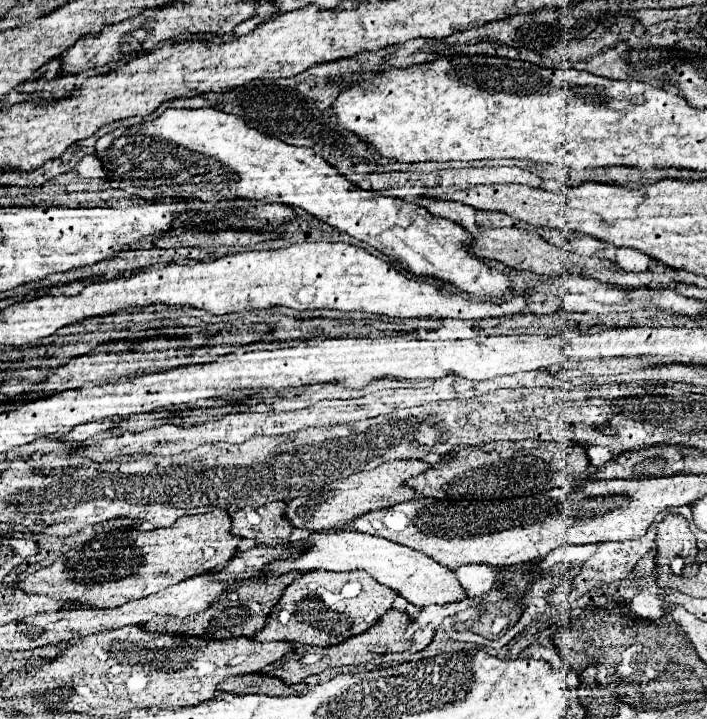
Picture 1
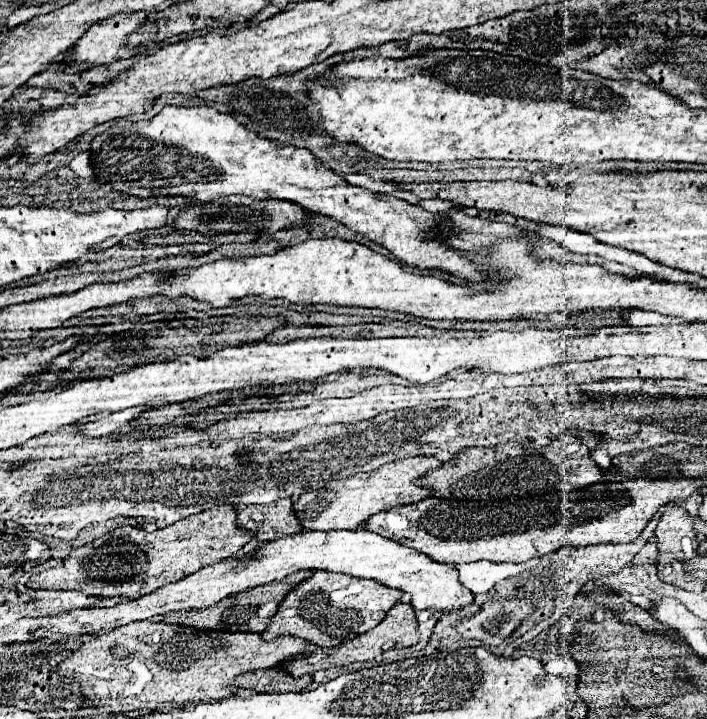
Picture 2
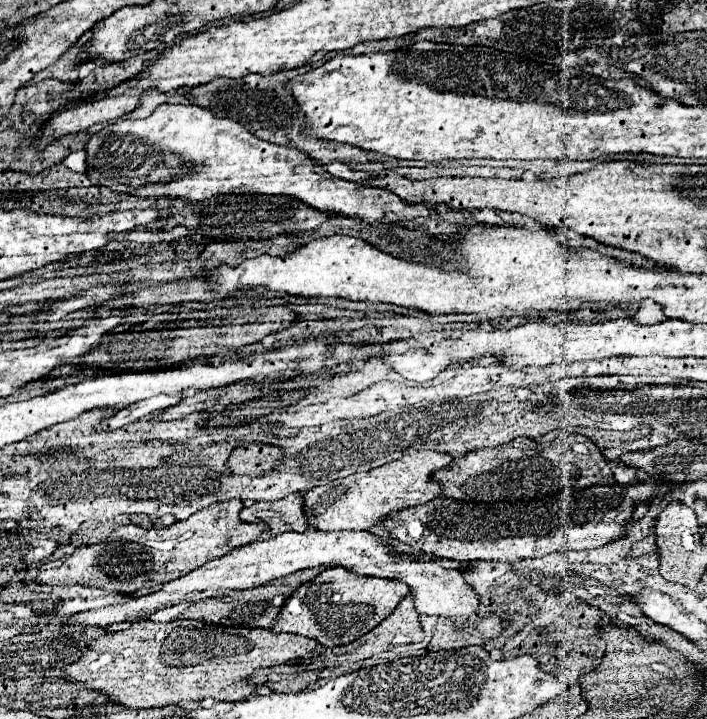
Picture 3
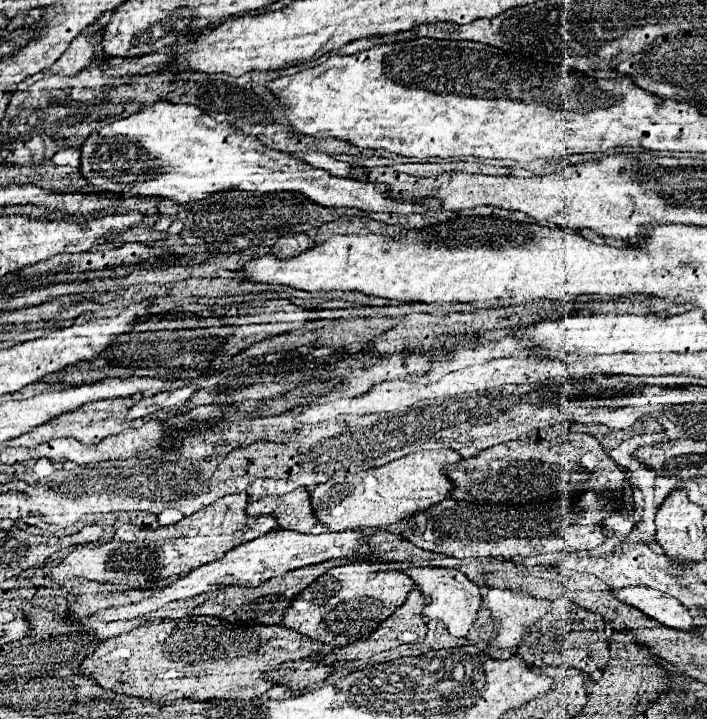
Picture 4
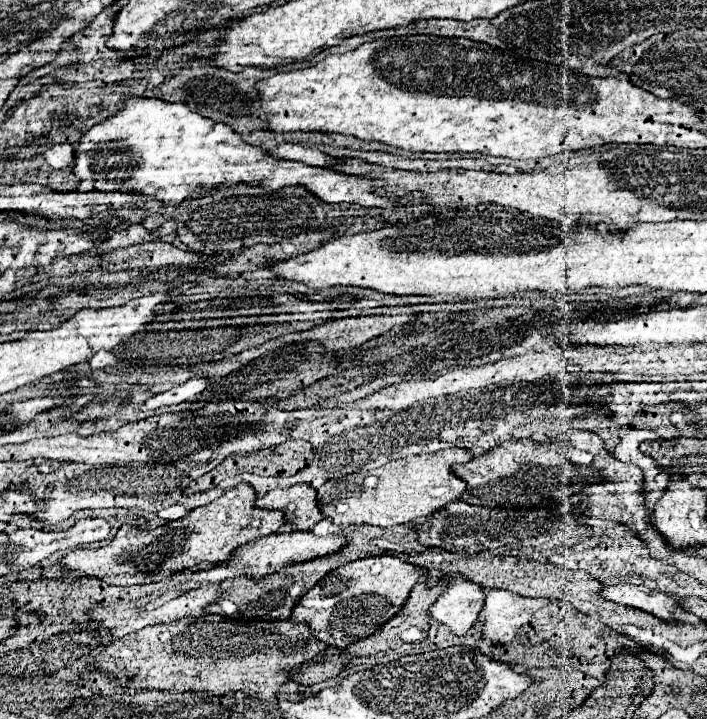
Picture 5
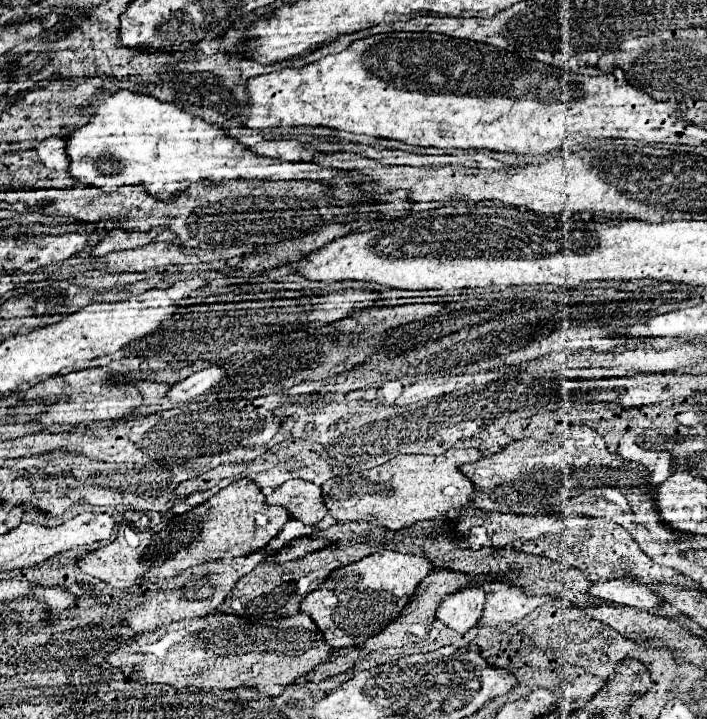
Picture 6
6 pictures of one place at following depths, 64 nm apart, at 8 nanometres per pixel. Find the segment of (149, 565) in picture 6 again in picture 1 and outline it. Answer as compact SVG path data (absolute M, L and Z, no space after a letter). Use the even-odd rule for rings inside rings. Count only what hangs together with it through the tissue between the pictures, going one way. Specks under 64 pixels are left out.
M214 508L198 516L182 516L168 528L158 528L150 532L126 528L126 530L112 530L108 534L98 534L94 540L86 542L84 546L78 546L70 550L68 554L62 554L60 558L56 558L52 566L40 568L38 572L22 578L18 582L18 588L22 588L26 594L42 594L54 600L68 600L76 606L88 606L88 608L98 608L98 610L116 608L116 606L122 606L124 602L156 594L158 590L178 584L182 580L188 580L192 576L222 568L236 554L238 540L240 540L236 536L230 536L230 524L232 524L230 516L222 508Z

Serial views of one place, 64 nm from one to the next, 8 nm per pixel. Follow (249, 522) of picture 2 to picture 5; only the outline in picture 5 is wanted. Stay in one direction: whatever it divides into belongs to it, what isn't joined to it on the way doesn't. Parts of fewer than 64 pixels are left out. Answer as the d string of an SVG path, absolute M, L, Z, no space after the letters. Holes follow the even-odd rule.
M296 484L286 490L272 490L258 498L256 506L284 512L286 524L292 524L296 530L312 530L312 526L324 518L316 504L316 490L308 484Z

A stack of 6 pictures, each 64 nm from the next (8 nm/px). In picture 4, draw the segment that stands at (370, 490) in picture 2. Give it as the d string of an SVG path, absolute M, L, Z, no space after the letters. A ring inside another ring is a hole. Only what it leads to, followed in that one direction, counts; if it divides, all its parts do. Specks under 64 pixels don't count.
M426 450L408 454L380 468L330 478L310 492L314 516L332 532L402 522L418 510L426 510L432 504L438 504L438 500L450 498L454 484L444 476L444 466L458 460L462 460L462 456L454 450Z

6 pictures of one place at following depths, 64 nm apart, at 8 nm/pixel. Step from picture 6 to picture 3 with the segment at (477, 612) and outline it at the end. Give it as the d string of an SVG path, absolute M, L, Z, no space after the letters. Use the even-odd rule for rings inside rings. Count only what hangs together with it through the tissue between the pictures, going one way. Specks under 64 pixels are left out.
M340 530L340 532L286 532L268 540L258 540L248 546L238 548L236 552L230 552L222 558L210 560L198 570L192 570L190 574L164 584L160 590L132 598L124 604L104 606L96 610L78 612L70 618L66 618L64 624L68 626L100 626L106 628L116 622L134 622L142 618L150 618L150 614L176 606L182 602L200 602L206 598L222 598L226 596L226 590L250 590L256 586L262 586L270 580L288 576L298 570L306 568L346 568L360 576L378 576L378 578L394 578L404 580L414 596L414 606L420 614L430 616L446 616L456 622L456 626L466 624L468 616L476 612L478 608L478 594L464 582L462 572L448 570L444 566L438 566L436 560L414 560L410 556L398 554L388 546L388 540L382 540L380 536L374 536L372 532L352 532L352 530Z

